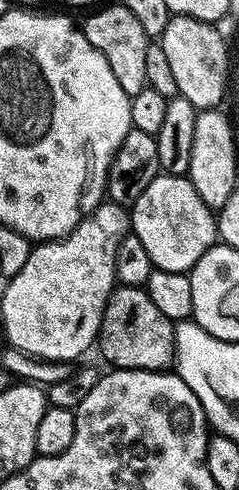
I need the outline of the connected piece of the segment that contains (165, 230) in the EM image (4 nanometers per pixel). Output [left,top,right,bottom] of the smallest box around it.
[129,174,217,273]

